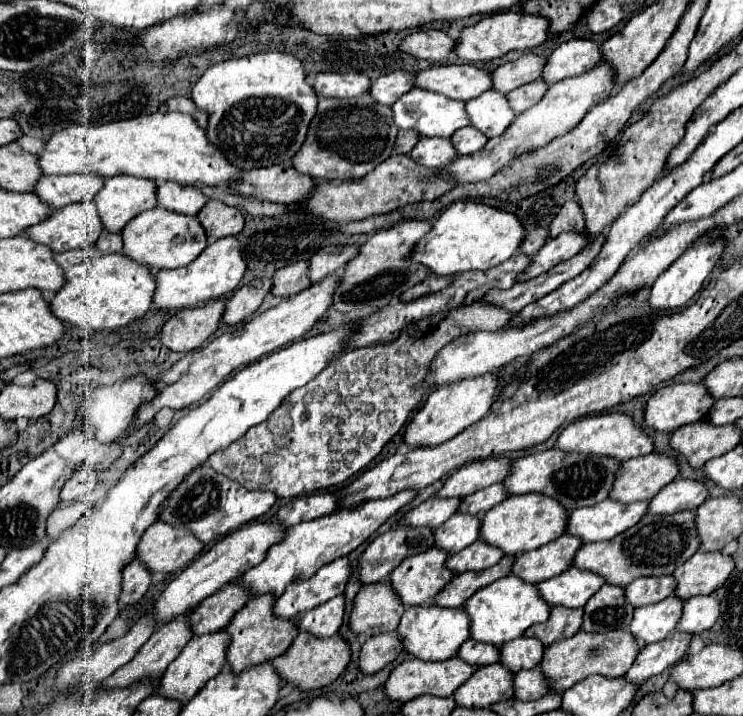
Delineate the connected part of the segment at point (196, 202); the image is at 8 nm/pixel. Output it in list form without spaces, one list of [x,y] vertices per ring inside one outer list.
[[[162,182],[156,186],[156,206],[178,214],[198,214],[206,198],[194,186],[180,186],[176,182]]]

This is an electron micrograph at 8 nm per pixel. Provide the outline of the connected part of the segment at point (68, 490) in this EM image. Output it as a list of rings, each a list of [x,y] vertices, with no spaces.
[[[80,466],[72,472],[68,482],[64,484],[64,488],[60,492],[60,498],[62,500],[78,500],[84,494],[92,492],[96,482],[98,482],[98,472],[88,468],[88,466]]]

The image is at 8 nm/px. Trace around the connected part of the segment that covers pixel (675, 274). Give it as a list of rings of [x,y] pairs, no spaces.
[[[720,240],[716,244],[702,244],[702,242],[692,244],[676,262],[672,262],[672,266],[668,270],[664,270],[664,274],[660,274],[660,278],[656,278],[656,282],[650,290],[650,298],[648,298],[650,308],[652,310],[676,310],[676,308],[686,306],[696,296],[696,292],[702,288],[710,270],[716,266],[716,262],[722,254],[720,250],[724,250],[724,244],[726,244],[726,240]]]

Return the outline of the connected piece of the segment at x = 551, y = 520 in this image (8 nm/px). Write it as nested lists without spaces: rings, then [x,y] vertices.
[[[544,494],[508,496],[504,502],[494,506],[480,518],[480,540],[494,548],[500,548],[504,554],[522,554],[562,536],[566,530],[564,518],[566,510],[556,500]]]

